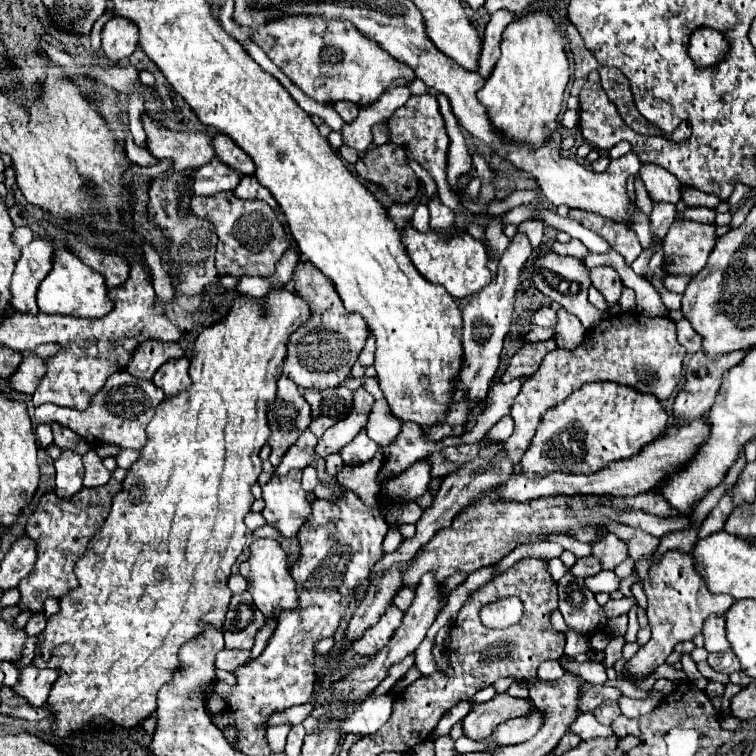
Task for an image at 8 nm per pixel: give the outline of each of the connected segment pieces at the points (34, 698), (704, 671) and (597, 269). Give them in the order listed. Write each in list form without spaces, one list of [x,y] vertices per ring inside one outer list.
[[[34,664],[20,668],[20,682],[14,686],[14,690],[24,696],[32,706],[46,704],[48,692],[58,678],[58,668],[46,670],[46,668],[34,668]]]
[[[703,661],[697,664],[697,668],[700,671],[700,673],[707,678],[709,681],[716,681],[723,684],[727,684],[729,682],[729,676],[718,673],[714,671],[708,664],[707,661]]]
[[[594,266],[594,268],[588,268],[588,274],[590,274],[592,286],[602,292],[608,306],[616,304],[620,298],[620,292],[624,288],[618,272],[612,266]]]

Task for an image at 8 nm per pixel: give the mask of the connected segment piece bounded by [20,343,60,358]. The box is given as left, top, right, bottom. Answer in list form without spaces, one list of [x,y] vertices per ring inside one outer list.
[[[49,343],[49,344],[39,345],[33,351],[24,350],[24,351],[20,351],[20,352],[24,357],[30,356],[32,354],[36,354],[36,355],[42,356],[42,358],[48,358],[48,357],[53,356],[56,353],[58,353],[59,350],[60,350],[59,345],[54,344],[54,343]]]

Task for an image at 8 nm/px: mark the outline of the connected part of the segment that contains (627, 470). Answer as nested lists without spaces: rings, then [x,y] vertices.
[[[706,418],[694,420],[692,424],[682,424],[654,440],[654,444],[648,444],[634,456],[634,460],[618,460],[618,464],[610,464],[610,468],[602,468],[602,472],[590,474],[590,476],[566,476],[564,472],[552,472],[550,476],[526,476],[524,472],[512,472],[510,480],[504,482],[498,488],[492,488],[486,496],[488,498],[502,498],[502,500],[532,500],[538,496],[554,496],[554,494],[598,494],[598,496],[614,496],[614,498],[626,498],[626,496],[636,496],[642,492],[648,492],[656,488],[656,484],[668,476],[670,472],[676,472],[686,460],[690,460],[696,452],[696,448],[706,440],[708,428],[706,428]]]

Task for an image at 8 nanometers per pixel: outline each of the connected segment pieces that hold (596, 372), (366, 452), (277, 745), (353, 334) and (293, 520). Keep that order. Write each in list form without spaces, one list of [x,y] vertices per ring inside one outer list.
[[[622,312],[606,316],[598,326],[588,330],[584,342],[578,348],[552,350],[544,358],[542,366],[532,376],[532,380],[528,380],[522,386],[520,394],[514,398],[510,412],[516,426],[514,434],[508,440],[504,440],[506,452],[510,452],[510,456],[506,458],[512,462],[516,470],[526,444],[530,444],[538,424],[542,422],[544,412],[566,400],[576,388],[580,388],[586,382],[612,380],[618,384],[634,386],[640,392],[654,394],[658,400],[666,400],[680,382],[684,354],[686,350],[676,340],[676,324],[668,316],[648,318],[640,312]]]
[[[358,434],[354,442],[350,444],[350,462],[348,466],[360,466],[360,460],[370,460],[372,458],[372,440],[366,434]]]
[[[286,724],[286,726],[268,728],[268,732],[266,732],[266,742],[270,744],[270,750],[272,750],[272,752],[284,752],[284,744],[286,744],[288,730],[290,730],[288,724]]]
[[[308,260],[296,266],[294,290],[310,304],[312,318],[290,336],[288,356],[284,360],[282,374],[296,382],[300,388],[334,388],[346,376],[350,376],[350,368],[358,360],[358,354],[368,338],[368,326],[362,316],[346,312],[340,296],[334,290],[334,284],[330,284],[330,280]]]
[[[290,470],[282,478],[272,476],[262,488],[266,502],[262,516],[282,534],[282,538],[296,538],[312,512],[312,504],[306,498],[308,492],[304,492],[300,482],[302,470]]]

